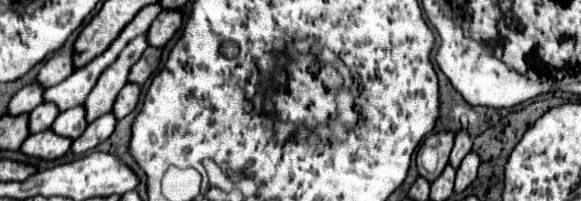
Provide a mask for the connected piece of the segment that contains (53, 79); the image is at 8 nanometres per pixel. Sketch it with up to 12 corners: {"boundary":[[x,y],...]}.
{"boundary":[[56,53],[38,73],[44,87],[74,73],[72,53]]}

